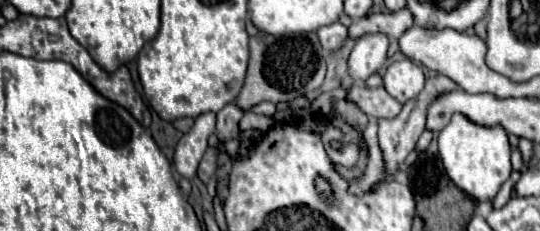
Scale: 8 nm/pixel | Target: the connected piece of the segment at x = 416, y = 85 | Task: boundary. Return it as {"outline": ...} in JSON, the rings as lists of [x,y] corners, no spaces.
{"outline":[[[399,59],[393,61],[387,67],[387,73],[383,77],[385,89],[391,97],[395,97],[399,103],[407,103],[415,95],[419,95],[425,87],[425,75],[419,63],[411,59]]]}

